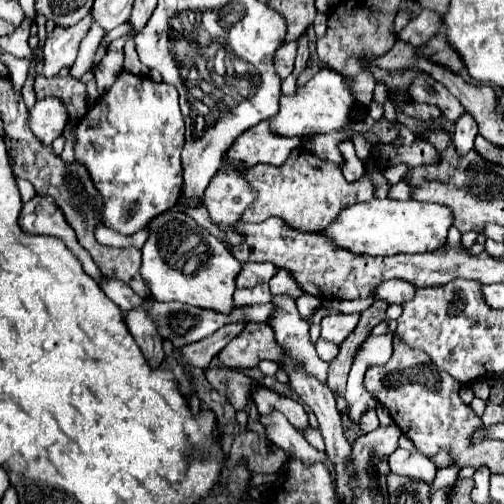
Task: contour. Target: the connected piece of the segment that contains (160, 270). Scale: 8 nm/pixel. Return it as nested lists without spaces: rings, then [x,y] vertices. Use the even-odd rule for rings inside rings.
[[[171,208],[155,216],[149,224],[149,238],[141,248],[141,276],[147,282],[153,298],[159,302],[185,302],[199,308],[211,308],[223,314],[233,310],[235,276],[241,270],[241,262],[227,250],[227,246],[215,236],[207,234],[185,212]]]

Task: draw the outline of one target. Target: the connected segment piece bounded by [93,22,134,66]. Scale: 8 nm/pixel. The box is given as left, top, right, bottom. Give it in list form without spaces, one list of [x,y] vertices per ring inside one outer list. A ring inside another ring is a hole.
[[[126,22],[117,26],[112,31],[106,33],[105,37],[103,38],[103,40],[101,41],[99,45],[97,54],[93,61],[93,65],[96,66],[97,64],[99,64],[99,62],[101,62],[101,60],[103,59],[103,57],[105,56],[107,52],[109,45],[111,44],[113,40],[120,38],[122,36],[128,35],[132,33],[133,31],[134,31],[133,27],[128,22]]]

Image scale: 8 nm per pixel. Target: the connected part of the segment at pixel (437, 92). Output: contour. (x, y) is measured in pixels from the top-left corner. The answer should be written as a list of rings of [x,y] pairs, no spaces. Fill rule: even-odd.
[[[417,72],[415,80],[409,84],[407,92],[411,94],[413,102],[425,102],[425,104],[439,106],[441,112],[451,122],[455,122],[465,112],[465,108],[459,104],[459,100],[427,72]]]

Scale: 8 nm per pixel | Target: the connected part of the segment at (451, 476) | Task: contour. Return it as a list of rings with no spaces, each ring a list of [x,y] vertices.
[[[455,466],[437,470],[432,488],[430,490],[430,495],[442,487],[452,486],[457,479],[459,470],[460,469]]]

